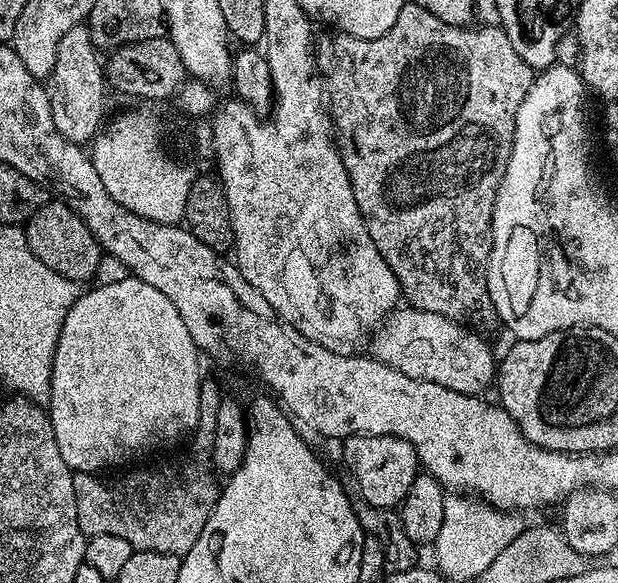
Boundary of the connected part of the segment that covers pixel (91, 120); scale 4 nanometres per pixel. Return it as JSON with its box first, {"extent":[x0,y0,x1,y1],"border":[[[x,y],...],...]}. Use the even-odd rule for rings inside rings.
{"extent":[50,24,108,146],"border":[[[89,24],[72,27],[72,31],[67,31],[64,39],[60,39],[52,84],[50,106],[56,119],[56,131],[73,145],[85,146],[93,142],[104,125],[102,112],[106,109],[108,82],[100,50],[92,43]]]}

